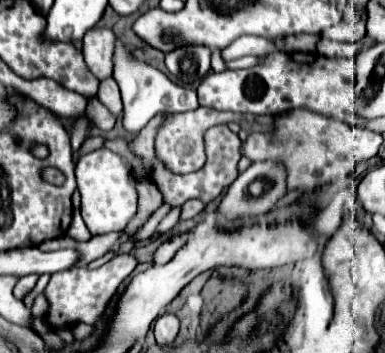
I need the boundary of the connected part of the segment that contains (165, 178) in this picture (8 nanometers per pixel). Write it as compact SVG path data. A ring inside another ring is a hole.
M157 114L157 118L153 118L153 122L149 122L135 138L133 138L133 154L137 154L137 158L141 158L141 164L147 172L147 176L151 178L151 182L159 188L159 192L163 194L163 202L169 206L183 206L187 200L197 198L203 204L209 204L211 200L215 200L227 186L233 184L233 180L237 178L237 162L241 158L241 140L237 138L237 134L233 134L225 124L221 126L213 126L211 130L205 132L205 154L207 154L207 162L201 170L193 172L193 174L171 174L157 158L155 154L155 136L157 130L161 128L161 122L165 120L165 114Z

